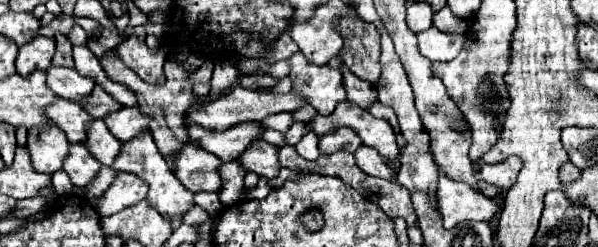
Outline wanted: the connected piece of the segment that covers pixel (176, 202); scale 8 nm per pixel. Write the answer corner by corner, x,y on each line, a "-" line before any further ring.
140,133
138,137
130,139
128,143
122,143
122,149
116,157
116,161
110,165
112,169
118,171
130,171
134,175
138,175
140,179
148,181
150,191
148,191
148,201
152,207
156,207
159,213
170,217
171,225
178,228
182,224
183,213
186,213
194,203
194,195
176,179
176,177
168,177
168,165
162,163
164,157
160,155
154,139
150,133

